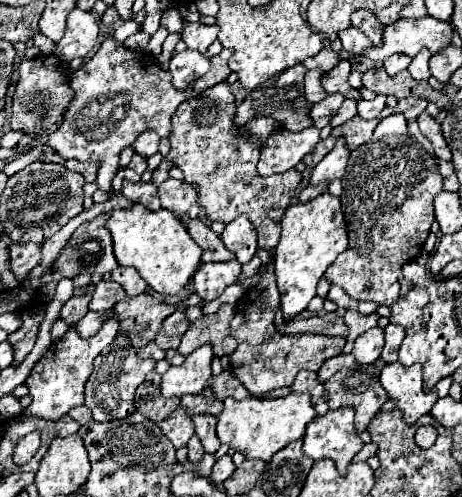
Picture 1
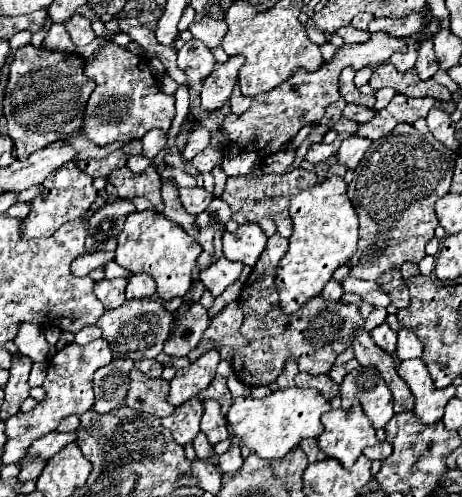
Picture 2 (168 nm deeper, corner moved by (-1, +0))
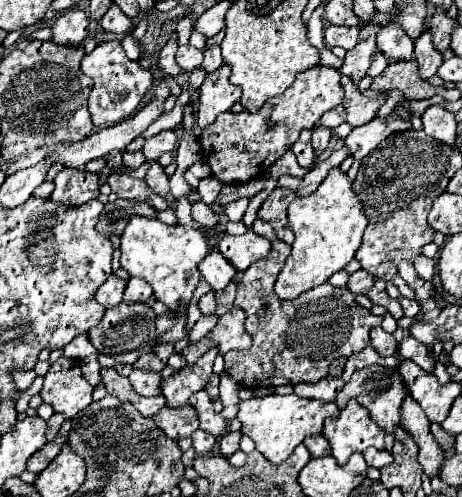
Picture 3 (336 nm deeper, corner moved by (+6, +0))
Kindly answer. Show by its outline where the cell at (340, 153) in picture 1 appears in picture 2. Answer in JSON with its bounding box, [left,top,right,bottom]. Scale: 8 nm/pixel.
[336,137,370,169]

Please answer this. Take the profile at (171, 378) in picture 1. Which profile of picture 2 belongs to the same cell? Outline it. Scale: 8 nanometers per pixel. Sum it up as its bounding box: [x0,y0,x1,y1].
[168,351,220,405]

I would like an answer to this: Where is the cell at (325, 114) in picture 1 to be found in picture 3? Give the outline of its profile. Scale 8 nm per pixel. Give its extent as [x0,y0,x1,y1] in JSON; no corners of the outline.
[313,129,331,157]

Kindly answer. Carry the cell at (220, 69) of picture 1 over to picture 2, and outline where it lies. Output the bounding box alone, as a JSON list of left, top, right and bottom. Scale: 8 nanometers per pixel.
[200,55,244,111]

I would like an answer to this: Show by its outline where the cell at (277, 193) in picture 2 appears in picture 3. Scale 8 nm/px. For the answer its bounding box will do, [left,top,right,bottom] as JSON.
[257,189,297,243]

